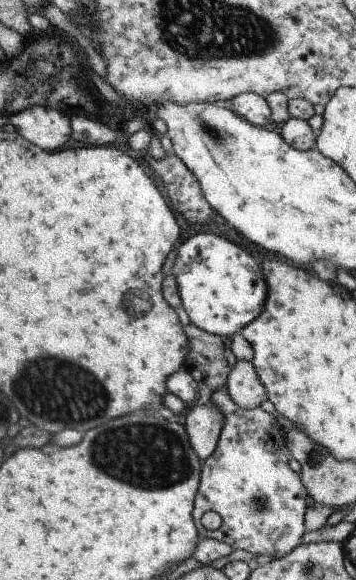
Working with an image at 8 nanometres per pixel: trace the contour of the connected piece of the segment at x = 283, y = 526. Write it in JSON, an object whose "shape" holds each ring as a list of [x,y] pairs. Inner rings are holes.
{"shape":[[[226,385],[216,388],[211,393],[211,403],[223,414],[223,426],[216,449],[201,465],[201,480],[196,492],[193,507],[193,520],[197,533],[203,538],[214,538],[227,543],[234,550],[242,549],[254,555],[287,556],[299,545],[305,534],[305,513],[309,507],[307,489],[300,474],[294,472],[289,464],[286,430],[278,426],[274,416],[260,406],[254,409],[242,409],[230,396]],[[206,511],[216,511],[222,519],[219,529],[208,530],[200,519]]]}

